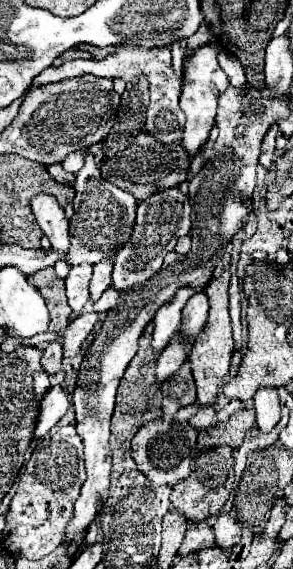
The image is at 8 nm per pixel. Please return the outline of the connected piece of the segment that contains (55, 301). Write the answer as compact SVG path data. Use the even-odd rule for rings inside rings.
M45 267L33 275L27 277L27 281L31 285L35 285L43 299L45 299L45 305L49 309L49 315L51 315L51 323L49 323L49 331L61 331L69 325L69 319L71 319L71 309L67 305L67 299L65 299L65 283L63 279L59 279L53 271L53 267Z

